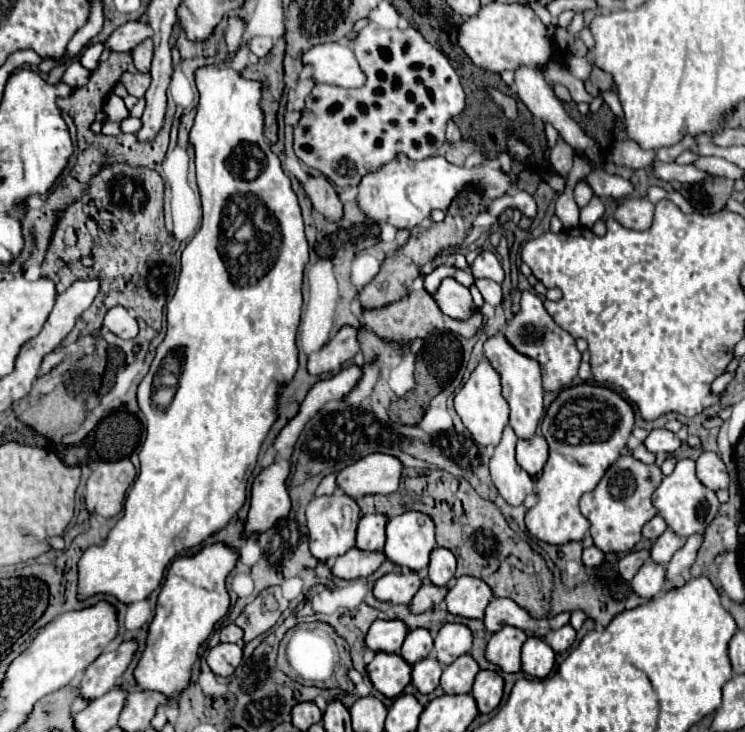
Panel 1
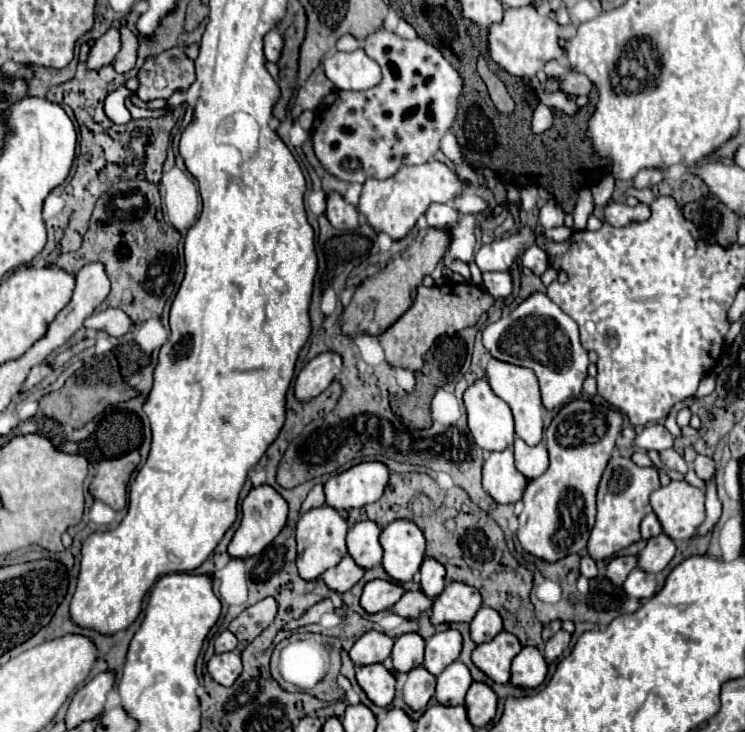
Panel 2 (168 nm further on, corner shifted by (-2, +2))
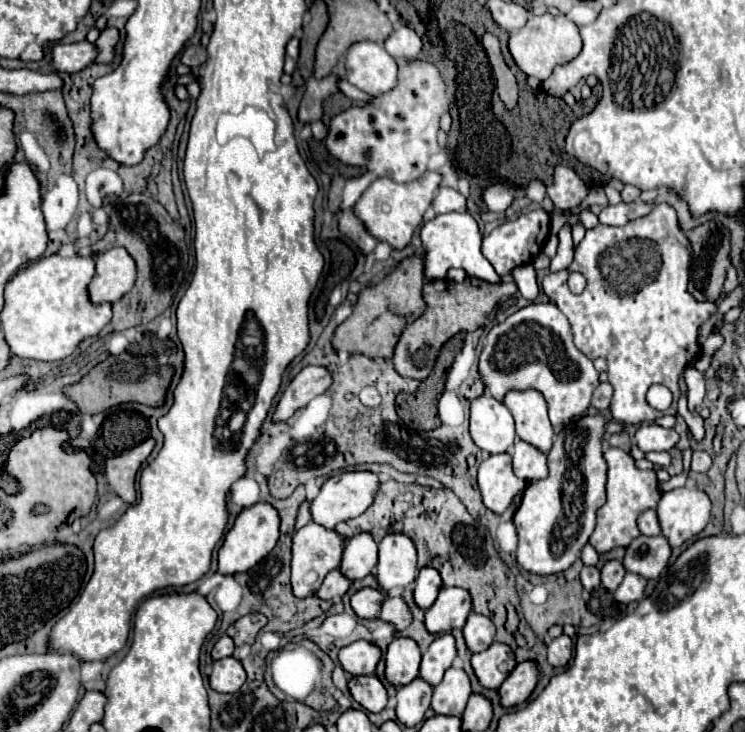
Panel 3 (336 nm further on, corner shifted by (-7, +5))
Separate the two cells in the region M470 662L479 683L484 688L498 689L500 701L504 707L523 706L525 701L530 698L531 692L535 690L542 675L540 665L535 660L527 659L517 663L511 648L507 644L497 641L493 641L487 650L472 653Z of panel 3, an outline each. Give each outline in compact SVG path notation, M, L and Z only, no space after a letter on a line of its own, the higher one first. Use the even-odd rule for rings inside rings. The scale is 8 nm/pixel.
M497 641L487 650L472 653L470 662L479 683L490 689L498 689L518 664L511 648Z
M535 660L518 662L509 677L498 688L501 704L504 707L523 706L530 698L531 692L535 690L541 675L540 665Z

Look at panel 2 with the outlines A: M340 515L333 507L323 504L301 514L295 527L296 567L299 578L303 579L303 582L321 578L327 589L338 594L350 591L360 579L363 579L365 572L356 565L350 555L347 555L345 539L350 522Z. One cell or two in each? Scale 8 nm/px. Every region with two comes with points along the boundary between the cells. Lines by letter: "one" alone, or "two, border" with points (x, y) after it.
A: two, border (346, 555), (336, 564), (330, 566), (321, 577)

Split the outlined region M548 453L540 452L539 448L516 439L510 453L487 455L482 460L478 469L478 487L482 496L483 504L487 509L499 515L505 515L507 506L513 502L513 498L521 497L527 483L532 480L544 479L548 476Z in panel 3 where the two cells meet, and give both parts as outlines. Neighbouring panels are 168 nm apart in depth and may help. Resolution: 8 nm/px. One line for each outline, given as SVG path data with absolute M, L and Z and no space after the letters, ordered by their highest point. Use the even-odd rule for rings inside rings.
M516 439L513 449L510 450L512 457L513 470L519 479L526 482L544 479L548 476L548 453L540 452L539 448Z
M500 453L487 455L482 460L478 469L478 487L482 496L483 504L487 509L496 512L499 515L505 515L507 506L513 502L513 498L521 497L525 491L527 483L523 479L519 479L513 470L512 457L510 453Z

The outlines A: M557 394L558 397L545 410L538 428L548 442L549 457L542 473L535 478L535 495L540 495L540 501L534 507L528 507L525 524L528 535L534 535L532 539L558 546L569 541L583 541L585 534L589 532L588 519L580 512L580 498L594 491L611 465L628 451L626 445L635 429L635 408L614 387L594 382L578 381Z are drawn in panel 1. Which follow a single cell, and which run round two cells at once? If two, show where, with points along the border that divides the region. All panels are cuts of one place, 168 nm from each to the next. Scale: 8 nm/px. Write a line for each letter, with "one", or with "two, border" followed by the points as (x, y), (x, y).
A: one

